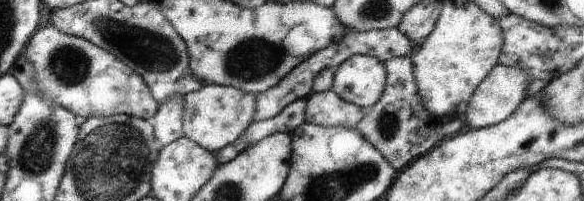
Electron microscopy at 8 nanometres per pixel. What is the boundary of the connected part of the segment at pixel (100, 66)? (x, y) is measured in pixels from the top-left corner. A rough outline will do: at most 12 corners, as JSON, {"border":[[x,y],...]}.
{"border":[[53,25],[25,55],[40,95],[88,119],[160,106],[112,52]]}

